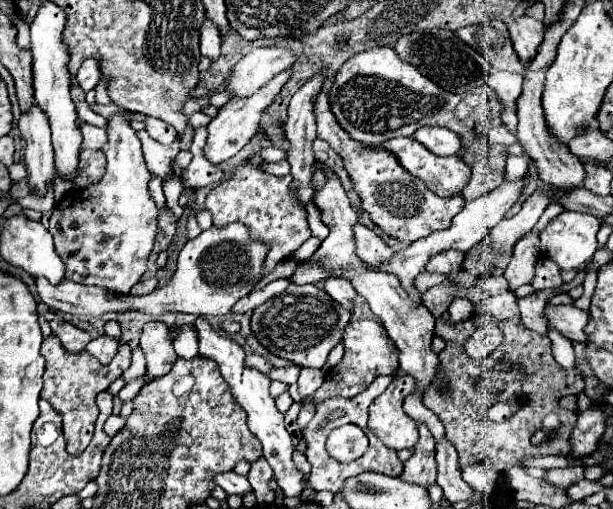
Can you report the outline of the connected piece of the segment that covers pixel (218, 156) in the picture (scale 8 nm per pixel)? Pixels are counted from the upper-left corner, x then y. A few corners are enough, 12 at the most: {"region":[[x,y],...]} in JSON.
{"region":[[291,79],[231,99],[207,125],[205,157],[223,163],[255,135],[263,111]]}

